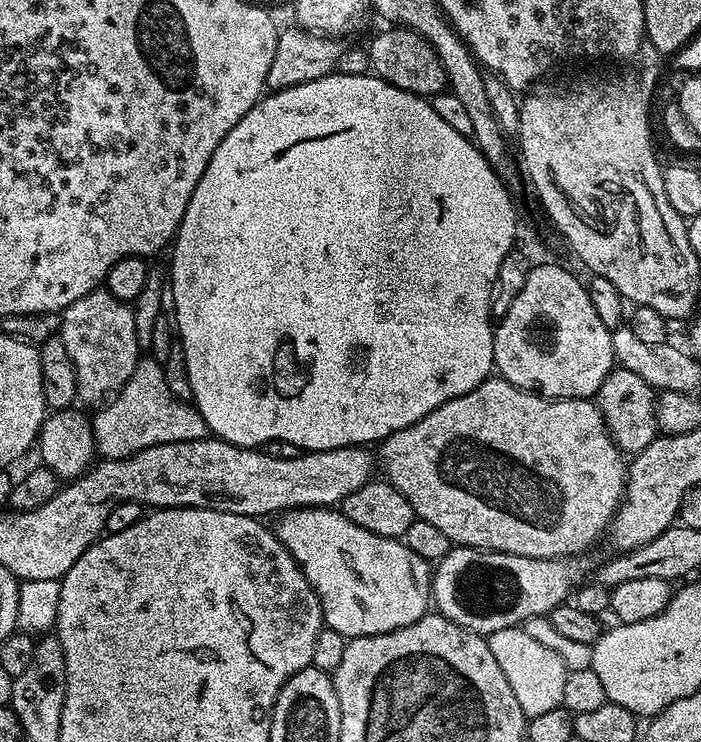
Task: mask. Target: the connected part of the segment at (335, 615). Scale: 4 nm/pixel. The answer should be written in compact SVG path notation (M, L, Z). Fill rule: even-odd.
M335 507L330 508L291 508L288 512L279 513L277 524L274 524L276 536L286 546L286 550L294 558L294 562L302 570L302 574L310 582L310 586L316 591L316 596L320 600L320 605L324 611L324 623L329 628L338 630L346 638L353 636L373 636L374 634L386 634L394 630L402 630L402 626L410 626L418 622L429 611L432 598L432 572L430 571L429 561L418 558L414 550L410 550L404 545L403 539L391 540L385 536L374 534L370 530L362 530L362 526L354 526L350 518L346 518L344 513Z

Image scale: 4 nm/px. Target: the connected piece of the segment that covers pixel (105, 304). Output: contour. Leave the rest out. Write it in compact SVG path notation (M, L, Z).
M101 286L90 294L78 298L70 307L65 308L60 317L60 334L66 346L66 354L70 354L70 362L74 366L74 374L78 382L77 397L88 404L103 405L119 394L122 386L130 382L130 374L134 374L136 364L142 359L142 349L136 337L134 326L133 305L114 298L107 288Z

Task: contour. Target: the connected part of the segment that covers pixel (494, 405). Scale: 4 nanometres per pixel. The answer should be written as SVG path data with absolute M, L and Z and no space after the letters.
M489 378L482 381L474 390L470 390L461 396L450 398L442 402L426 418L406 426L406 430L398 430L390 434L385 440L379 441L380 456L378 452L378 464L384 467L383 475L388 483L410 502L410 506L416 511L417 517L432 525L438 526L446 538L450 538L453 545L465 548L482 548L489 552L505 552L506 554L518 554L526 558L538 558L539 560L563 560L576 558L584 552L600 535L609 531L612 518L624 499L624 486L628 478L625 453L620 451L618 445L612 440L612 435L604 424L602 414L591 399L583 400L553 400L541 396L531 390L525 390L514 386L503 378Z

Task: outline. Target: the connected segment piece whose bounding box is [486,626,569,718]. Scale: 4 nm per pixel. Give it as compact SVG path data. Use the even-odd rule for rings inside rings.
M522 626L498 630L486 639L490 654L494 654L502 674L506 674L506 682L510 682L510 690L514 690L514 698L518 698L518 706L522 706L525 717L546 714L546 710L554 710L563 705L562 689L566 686L569 671L562 658L554 654L554 650L530 638Z

